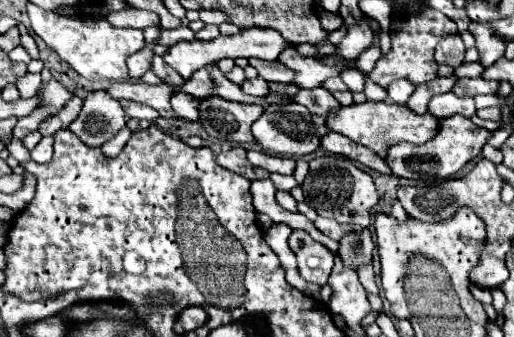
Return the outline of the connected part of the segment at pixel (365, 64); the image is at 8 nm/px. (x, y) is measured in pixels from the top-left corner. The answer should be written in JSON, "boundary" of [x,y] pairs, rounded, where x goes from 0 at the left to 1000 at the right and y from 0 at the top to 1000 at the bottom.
{"boundary":[[[718,50],[718,62],[714,62],[714,68],[718,68],[718,74],[722,74],[722,86],[726,86],[728,134],[710,148],[689,187],[691,205],[698,208],[706,220],[720,217],[737,169],[741,169],[737,113],[741,80],[737,80],[737,68],[733,68],[730,56],[722,56],[722,50]]]}

